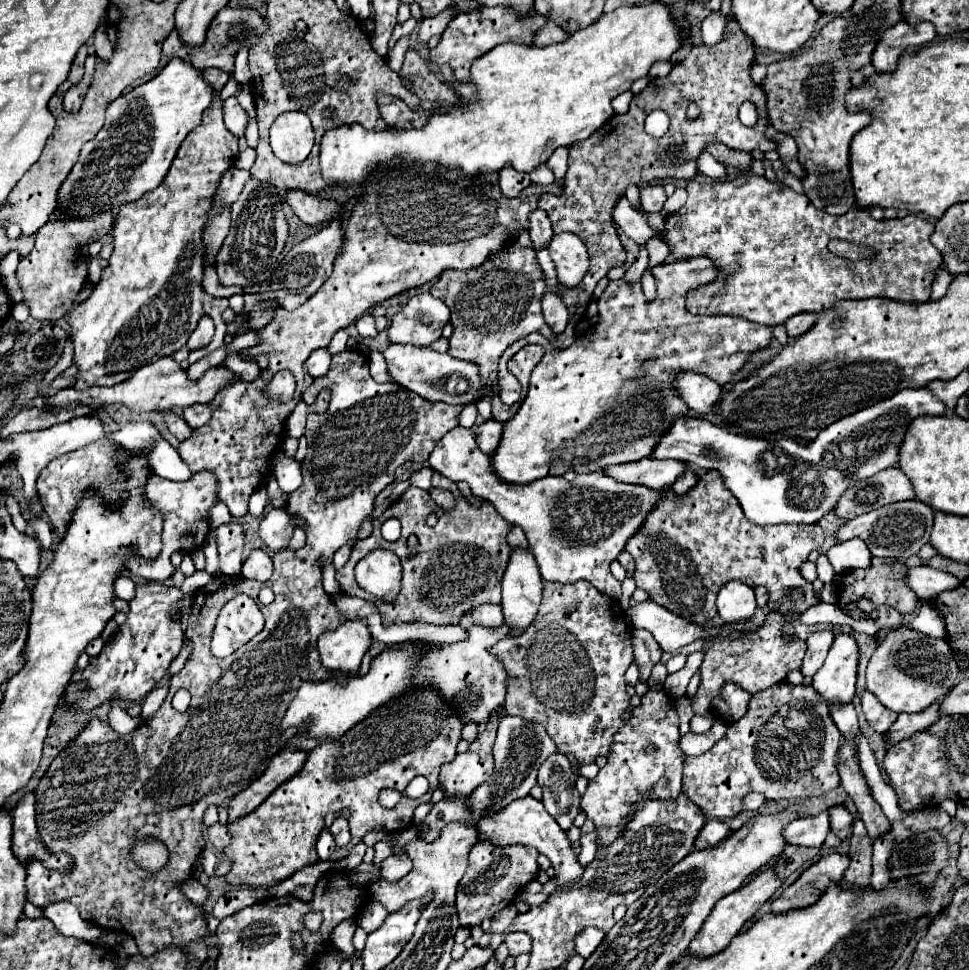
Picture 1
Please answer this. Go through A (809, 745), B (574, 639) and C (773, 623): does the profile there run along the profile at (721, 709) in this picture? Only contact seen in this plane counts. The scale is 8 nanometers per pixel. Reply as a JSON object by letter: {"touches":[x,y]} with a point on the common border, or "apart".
{"A":{"touches":[744,713]},"B":"apart","C":{"touches":[722,687]}}

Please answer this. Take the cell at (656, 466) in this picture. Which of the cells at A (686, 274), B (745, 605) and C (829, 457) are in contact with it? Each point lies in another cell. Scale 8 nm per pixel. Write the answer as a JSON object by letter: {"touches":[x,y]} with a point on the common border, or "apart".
{"A":{"touches":[626,462]},"B":"apart","C":{"touches":[673,458]}}

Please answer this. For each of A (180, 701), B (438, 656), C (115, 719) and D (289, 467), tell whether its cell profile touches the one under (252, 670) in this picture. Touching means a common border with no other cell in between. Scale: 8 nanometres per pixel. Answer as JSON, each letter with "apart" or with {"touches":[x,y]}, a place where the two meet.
{"A":{"touches":[188,705]},"B":{"touches":[296,695]},"C":{"touches":[122,733]},"D":{"touches":[301,477]}}

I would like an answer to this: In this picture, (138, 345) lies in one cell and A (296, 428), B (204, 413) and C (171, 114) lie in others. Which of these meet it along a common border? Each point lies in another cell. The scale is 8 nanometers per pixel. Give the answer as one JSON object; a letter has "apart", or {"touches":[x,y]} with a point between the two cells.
{"A":"apart","B":"apart","C":{"touches":[181,142]}}

